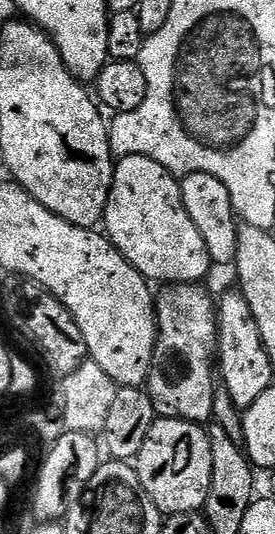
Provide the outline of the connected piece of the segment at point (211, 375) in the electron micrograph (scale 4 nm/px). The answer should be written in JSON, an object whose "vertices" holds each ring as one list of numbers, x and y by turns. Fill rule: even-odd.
{"vertices":[[170,285,156,299,158,340,144,390,152,397,155,416,206,425,214,410,218,312,215,300,198,285]]}

